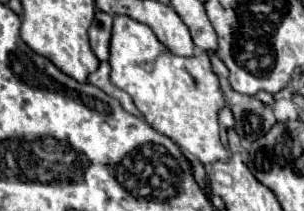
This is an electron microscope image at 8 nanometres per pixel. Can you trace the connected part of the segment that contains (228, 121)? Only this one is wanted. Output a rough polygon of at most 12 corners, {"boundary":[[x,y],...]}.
{"boundary":[[228,105],[219,112],[221,142],[229,149],[227,129],[236,121]]}

